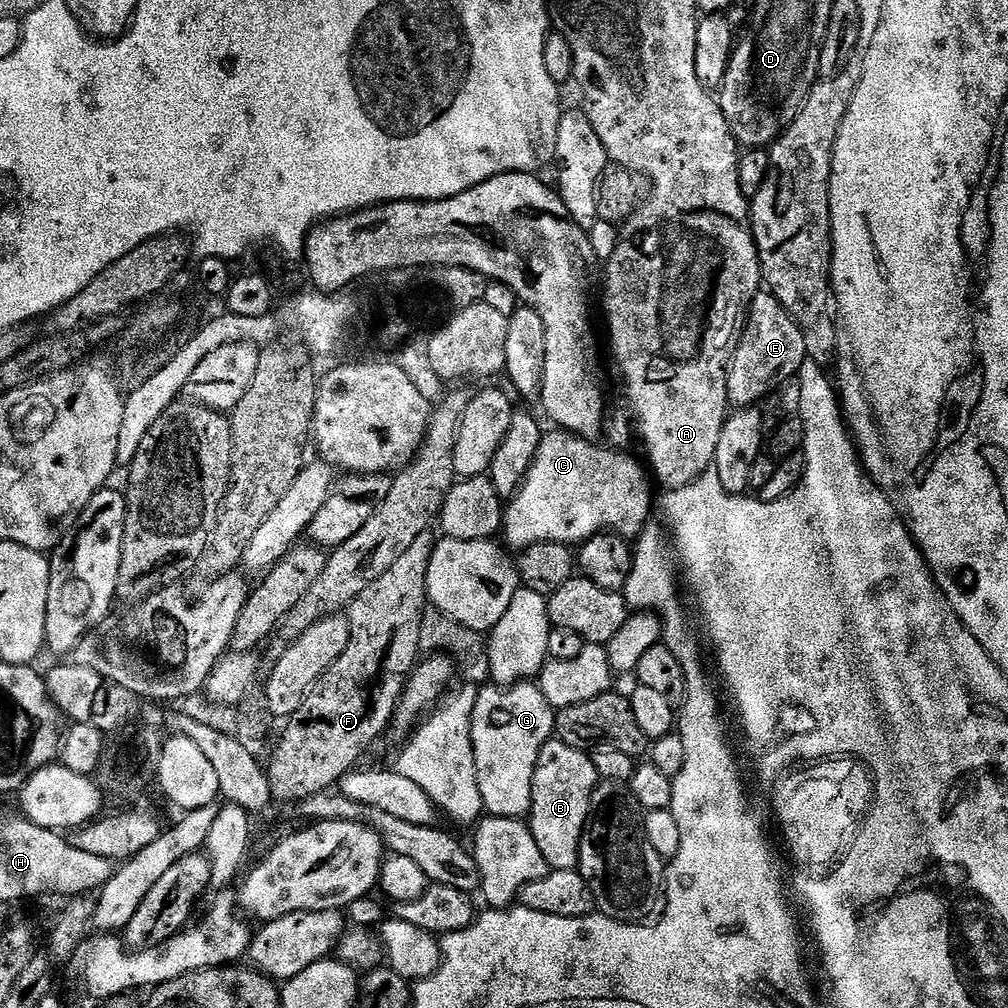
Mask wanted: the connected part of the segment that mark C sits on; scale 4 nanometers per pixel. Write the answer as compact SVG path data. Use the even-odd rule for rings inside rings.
M552 430L549 436L548 433L541 435L536 456L529 464L528 471L523 473L523 483L504 508L502 536L505 536L515 550L523 550L546 541L576 546L591 536L599 536L601 532L610 532L625 538L640 535L654 507L653 485L650 483L649 473L635 455L623 450L613 450L608 446L603 447L599 448L591 439L573 436L563 430Z

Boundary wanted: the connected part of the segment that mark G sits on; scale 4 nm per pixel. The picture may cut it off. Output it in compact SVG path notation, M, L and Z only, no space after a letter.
M521 682L507 686L487 686L476 692L472 711L472 749L478 778L478 790L482 794L484 811L489 816L505 816L511 820L527 817L532 811L532 779L538 762L538 754L547 740L553 739L557 709L546 702L539 683Z

